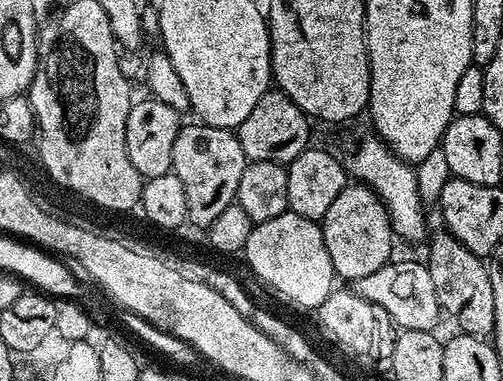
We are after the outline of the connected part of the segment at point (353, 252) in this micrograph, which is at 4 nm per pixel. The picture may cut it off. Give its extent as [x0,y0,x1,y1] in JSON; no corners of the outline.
[322,183,394,282]

